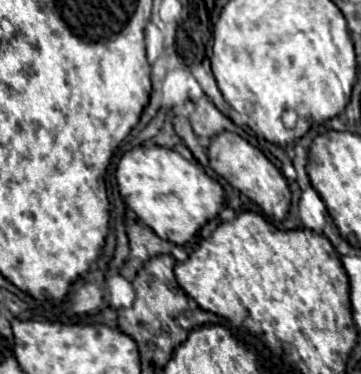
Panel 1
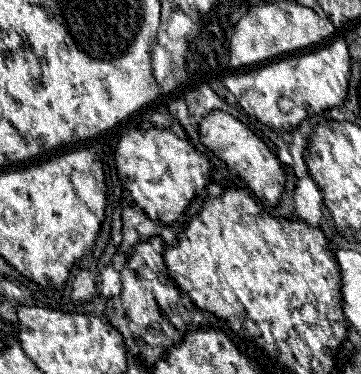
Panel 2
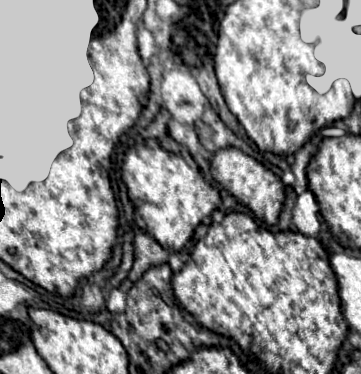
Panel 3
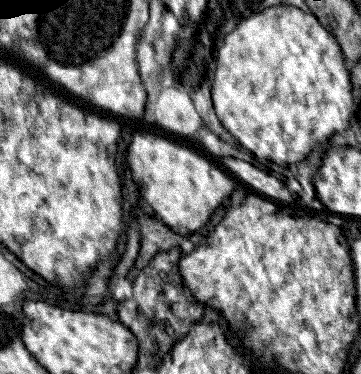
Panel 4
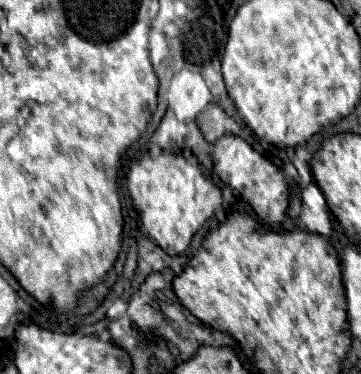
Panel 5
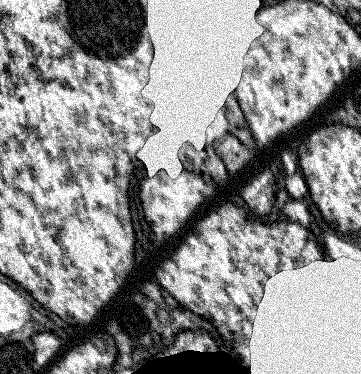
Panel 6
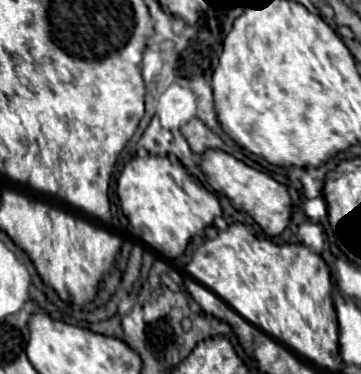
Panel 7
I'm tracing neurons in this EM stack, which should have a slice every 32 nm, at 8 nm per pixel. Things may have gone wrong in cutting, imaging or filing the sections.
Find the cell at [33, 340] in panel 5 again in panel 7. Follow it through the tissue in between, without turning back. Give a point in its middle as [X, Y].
[97, 373]

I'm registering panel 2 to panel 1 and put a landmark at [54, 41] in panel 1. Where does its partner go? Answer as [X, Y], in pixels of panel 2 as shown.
[61, 54]

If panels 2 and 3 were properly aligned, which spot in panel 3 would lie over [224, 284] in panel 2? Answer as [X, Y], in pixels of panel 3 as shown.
[229, 301]

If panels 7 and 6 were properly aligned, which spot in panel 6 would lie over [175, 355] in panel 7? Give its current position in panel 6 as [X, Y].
[153, 345]

